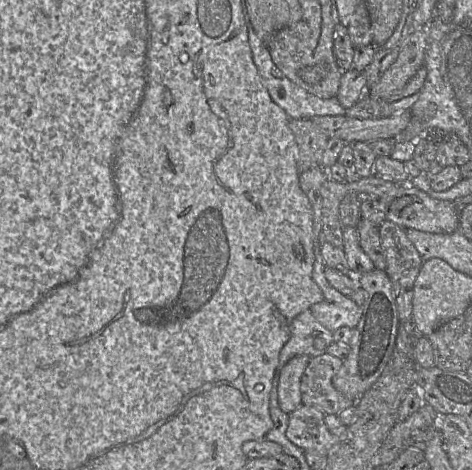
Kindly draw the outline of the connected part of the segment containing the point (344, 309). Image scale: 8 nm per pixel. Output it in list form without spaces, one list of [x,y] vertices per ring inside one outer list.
[[[315,240],[315,262],[313,280],[323,294],[323,301],[313,304],[309,310],[315,319],[332,333],[341,327],[356,328],[362,316],[362,307],[358,306],[350,297],[343,295],[327,281],[324,270],[325,261],[321,253],[321,245]]]

